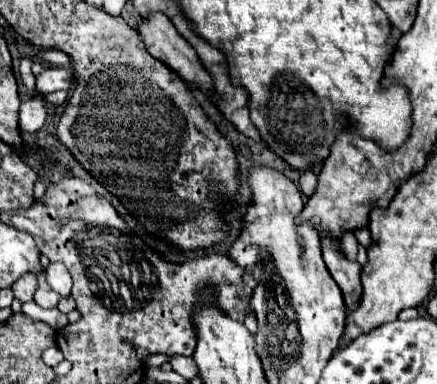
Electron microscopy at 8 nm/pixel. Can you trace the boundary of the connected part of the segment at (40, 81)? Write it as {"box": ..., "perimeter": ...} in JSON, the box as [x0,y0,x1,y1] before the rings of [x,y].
{"box":[36,67,74,95],"perimeter":[[[46,67],[40,71],[40,75],[36,75],[36,93],[46,95],[46,93],[52,93],[58,89],[68,91],[72,83],[74,83],[74,75],[68,69]]]}

